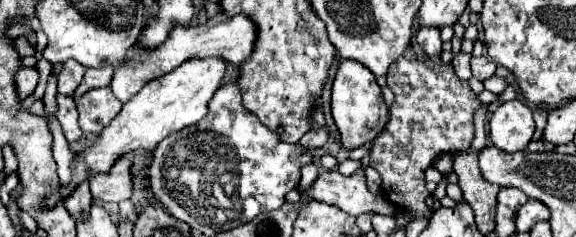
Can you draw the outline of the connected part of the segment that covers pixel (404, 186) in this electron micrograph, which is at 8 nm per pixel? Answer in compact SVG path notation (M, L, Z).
M412 46L388 68L386 78L394 92L394 104L390 106L390 122L372 142L370 166L382 176L382 192L388 202L410 210L414 218L430 218L432 212L424 202L430 196L424 170L440 154L468 150L474 136L474 110L480 102L468 82L454 74L452 64L442 64L440 56L418 60Z

